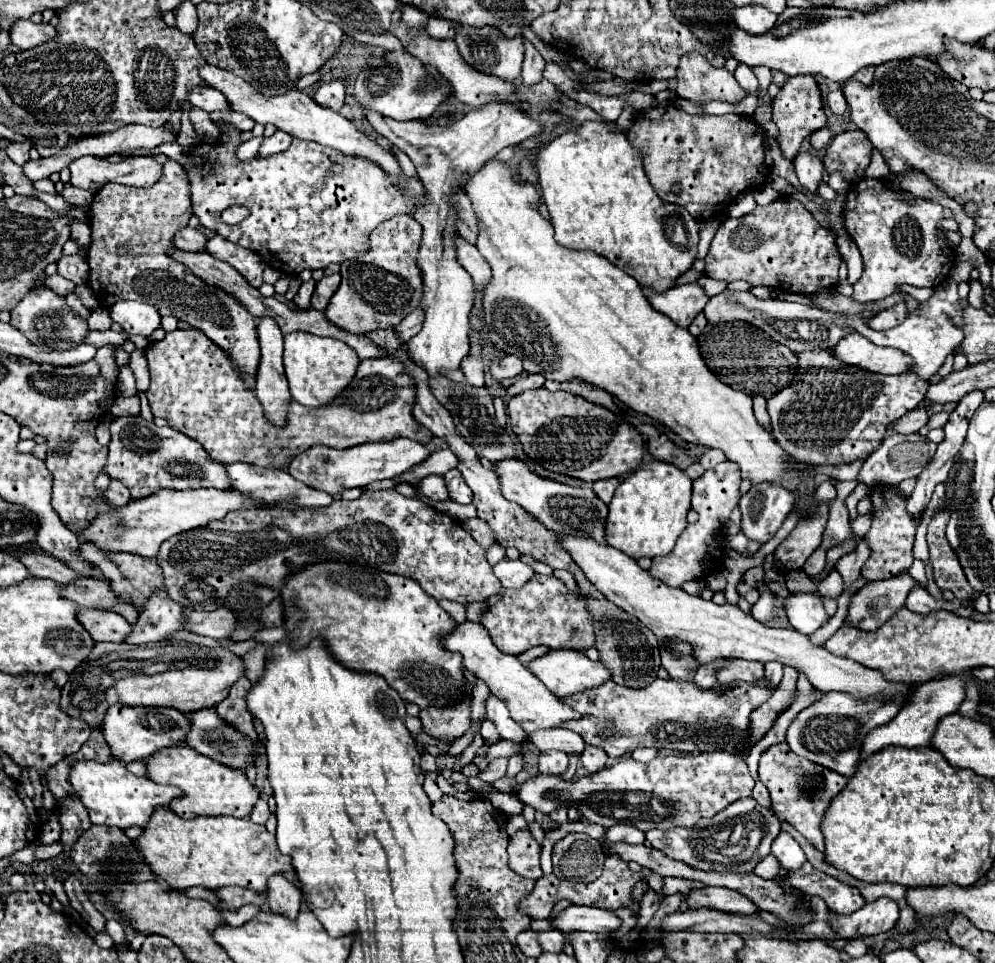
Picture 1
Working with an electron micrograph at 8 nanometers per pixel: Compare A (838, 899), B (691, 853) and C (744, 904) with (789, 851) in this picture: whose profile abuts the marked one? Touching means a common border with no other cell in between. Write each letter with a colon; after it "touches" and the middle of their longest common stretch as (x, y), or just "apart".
A: touches (796, 868)
B: touches (773, 841)
C: apart

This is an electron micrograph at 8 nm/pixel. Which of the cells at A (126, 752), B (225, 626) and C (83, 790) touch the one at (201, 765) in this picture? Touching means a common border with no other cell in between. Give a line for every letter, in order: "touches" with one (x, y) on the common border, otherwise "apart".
A: touches (162, 748)
B: apart
C: touches (166, 784)

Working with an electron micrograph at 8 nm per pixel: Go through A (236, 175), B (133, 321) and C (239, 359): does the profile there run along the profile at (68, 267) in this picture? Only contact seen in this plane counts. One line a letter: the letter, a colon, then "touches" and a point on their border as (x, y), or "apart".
A: apart
B: apart
C: touches (88, 268)

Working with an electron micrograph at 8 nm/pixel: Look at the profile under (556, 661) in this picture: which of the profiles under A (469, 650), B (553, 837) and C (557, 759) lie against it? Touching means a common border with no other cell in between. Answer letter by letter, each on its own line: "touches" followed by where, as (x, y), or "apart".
A: touches (542, 682)
B: apart
C: apart

